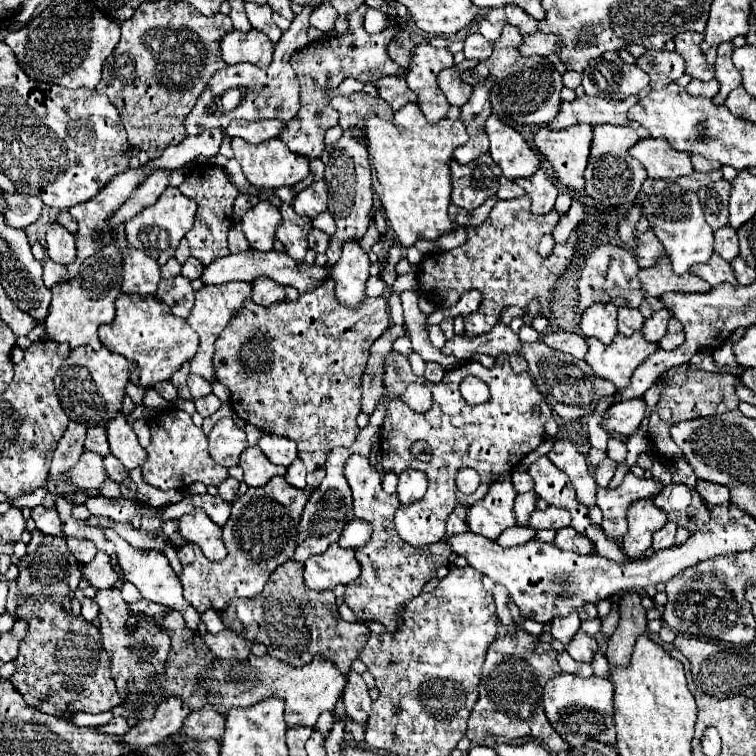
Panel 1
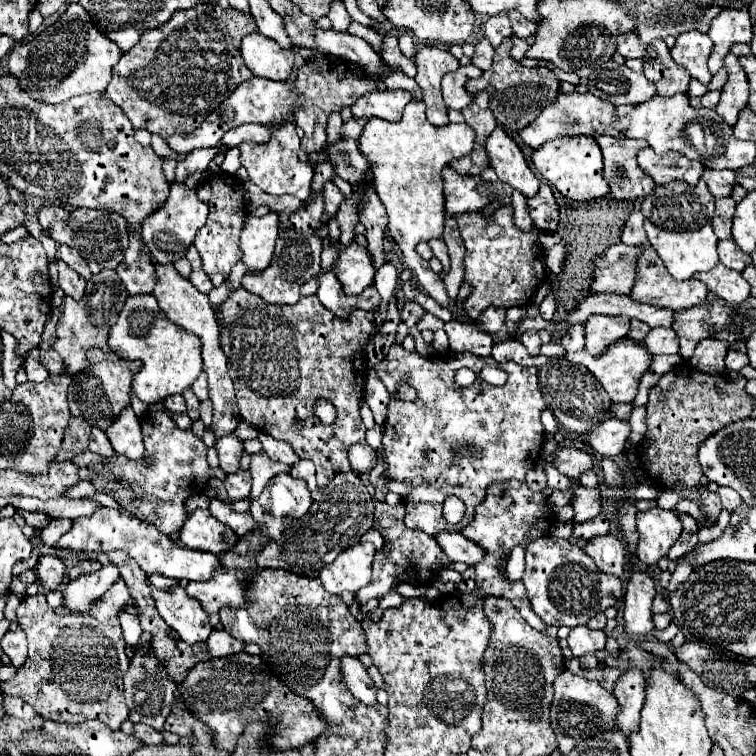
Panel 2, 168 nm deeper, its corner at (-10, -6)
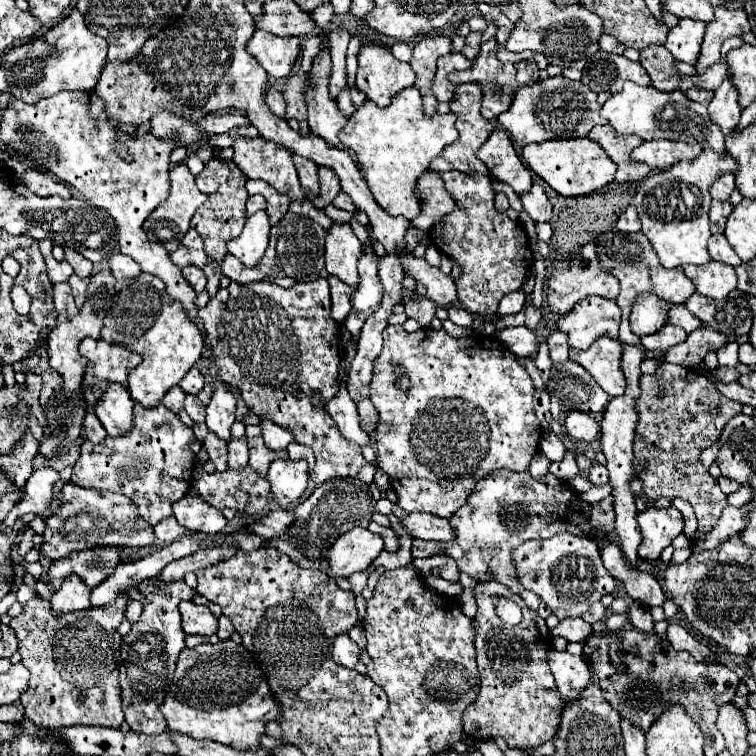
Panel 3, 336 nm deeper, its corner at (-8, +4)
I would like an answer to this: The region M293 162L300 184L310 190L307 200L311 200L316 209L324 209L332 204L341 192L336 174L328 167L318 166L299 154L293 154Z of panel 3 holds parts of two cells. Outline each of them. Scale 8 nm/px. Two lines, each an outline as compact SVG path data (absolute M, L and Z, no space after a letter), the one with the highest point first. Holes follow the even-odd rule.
M293 154L293 162L300 184L310 190L307 200L313 199L317 195L317 191L319 191L319 178L317 177L319 166L299 154Z
M324 166L318 167L317 177L319 178L319 191L311 201L316 209L324 209L332 204L334 198L341 192L340 181L331 169Z

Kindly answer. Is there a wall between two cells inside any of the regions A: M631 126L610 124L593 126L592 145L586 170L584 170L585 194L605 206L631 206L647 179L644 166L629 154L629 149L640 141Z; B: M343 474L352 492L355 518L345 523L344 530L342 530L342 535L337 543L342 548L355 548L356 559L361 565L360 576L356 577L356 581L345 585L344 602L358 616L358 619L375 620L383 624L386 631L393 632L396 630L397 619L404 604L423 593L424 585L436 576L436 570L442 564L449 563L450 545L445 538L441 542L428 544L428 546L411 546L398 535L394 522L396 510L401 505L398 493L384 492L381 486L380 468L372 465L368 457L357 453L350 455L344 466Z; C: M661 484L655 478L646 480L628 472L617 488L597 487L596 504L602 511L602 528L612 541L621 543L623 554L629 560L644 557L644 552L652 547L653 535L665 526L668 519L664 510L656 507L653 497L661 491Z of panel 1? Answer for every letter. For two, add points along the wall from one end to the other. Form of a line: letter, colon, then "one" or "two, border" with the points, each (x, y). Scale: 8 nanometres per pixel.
A: one
B: two, border (355, 517), (366, 521), (371, 530), (370, 537), (365, 544), (355, 549)
C: two, border (652, 497), (641, 497), (626, 510), (626, 530), (620, 541)

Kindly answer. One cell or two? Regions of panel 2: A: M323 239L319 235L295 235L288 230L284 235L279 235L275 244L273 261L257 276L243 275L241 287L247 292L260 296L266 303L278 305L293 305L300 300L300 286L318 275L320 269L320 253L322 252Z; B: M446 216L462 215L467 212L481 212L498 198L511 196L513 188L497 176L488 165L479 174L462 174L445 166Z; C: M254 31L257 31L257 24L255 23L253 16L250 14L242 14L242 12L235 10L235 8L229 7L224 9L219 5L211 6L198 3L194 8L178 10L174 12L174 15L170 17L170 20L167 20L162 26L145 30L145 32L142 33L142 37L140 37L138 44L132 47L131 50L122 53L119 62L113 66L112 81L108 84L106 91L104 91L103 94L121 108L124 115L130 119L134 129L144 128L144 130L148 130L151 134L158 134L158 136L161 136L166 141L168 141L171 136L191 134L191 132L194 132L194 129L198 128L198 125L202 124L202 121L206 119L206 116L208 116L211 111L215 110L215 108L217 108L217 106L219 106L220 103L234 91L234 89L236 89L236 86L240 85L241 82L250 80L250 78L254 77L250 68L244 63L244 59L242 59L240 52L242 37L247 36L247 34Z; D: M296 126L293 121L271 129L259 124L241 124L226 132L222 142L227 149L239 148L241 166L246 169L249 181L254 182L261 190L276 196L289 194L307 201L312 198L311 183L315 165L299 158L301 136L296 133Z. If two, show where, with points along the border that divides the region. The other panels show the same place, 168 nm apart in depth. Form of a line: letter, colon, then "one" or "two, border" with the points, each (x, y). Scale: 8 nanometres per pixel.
A: one
B: one
C: one
D: two, border (271, 129), (272, 133), (264, 143), (244, 141), (236, 146)

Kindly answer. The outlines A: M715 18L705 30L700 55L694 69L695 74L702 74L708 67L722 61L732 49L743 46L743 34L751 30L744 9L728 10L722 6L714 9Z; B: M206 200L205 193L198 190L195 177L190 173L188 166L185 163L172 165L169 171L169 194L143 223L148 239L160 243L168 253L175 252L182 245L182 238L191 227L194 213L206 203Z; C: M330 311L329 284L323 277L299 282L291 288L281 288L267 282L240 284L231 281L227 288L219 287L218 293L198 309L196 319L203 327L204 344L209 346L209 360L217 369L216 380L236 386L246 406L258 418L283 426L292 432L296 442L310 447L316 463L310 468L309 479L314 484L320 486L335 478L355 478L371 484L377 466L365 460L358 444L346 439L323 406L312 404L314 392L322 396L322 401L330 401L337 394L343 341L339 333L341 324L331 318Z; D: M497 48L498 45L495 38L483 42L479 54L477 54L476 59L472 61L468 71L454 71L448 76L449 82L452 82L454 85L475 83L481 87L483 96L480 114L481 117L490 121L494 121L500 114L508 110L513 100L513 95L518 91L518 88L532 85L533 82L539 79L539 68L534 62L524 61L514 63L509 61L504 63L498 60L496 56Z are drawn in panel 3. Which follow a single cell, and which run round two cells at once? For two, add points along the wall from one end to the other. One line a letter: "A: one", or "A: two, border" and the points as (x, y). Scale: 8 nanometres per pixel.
A: two, border (741, 37), (738, 35), (731, 36), (723, 42), (720, 47), (721, 60)
B: one
C: one
D: one

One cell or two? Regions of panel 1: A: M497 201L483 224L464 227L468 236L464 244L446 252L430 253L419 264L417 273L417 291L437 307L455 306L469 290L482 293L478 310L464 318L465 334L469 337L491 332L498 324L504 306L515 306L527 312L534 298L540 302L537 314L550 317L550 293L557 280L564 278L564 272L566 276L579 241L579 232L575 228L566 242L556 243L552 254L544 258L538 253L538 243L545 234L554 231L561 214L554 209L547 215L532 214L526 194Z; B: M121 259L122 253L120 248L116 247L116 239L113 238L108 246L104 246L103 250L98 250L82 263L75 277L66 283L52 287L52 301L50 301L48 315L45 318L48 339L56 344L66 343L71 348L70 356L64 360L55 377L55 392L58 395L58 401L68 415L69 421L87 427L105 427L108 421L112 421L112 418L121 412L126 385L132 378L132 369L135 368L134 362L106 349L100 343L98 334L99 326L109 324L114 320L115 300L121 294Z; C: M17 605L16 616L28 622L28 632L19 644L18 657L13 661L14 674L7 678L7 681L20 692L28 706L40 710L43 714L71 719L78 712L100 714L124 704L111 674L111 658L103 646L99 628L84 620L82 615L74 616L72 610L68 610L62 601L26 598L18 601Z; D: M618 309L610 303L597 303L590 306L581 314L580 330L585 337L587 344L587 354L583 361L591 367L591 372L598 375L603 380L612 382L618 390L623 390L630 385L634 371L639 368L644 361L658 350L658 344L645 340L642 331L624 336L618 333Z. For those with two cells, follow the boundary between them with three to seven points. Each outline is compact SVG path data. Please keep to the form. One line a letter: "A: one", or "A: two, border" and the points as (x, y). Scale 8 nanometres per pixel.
A: one
B: two, border (102, 344), (96, 350), (87, 344), (71, 350)
C: one
D: two, border (619, 333), (607, 343), (600, 341), (596, 337), (585, 337)

